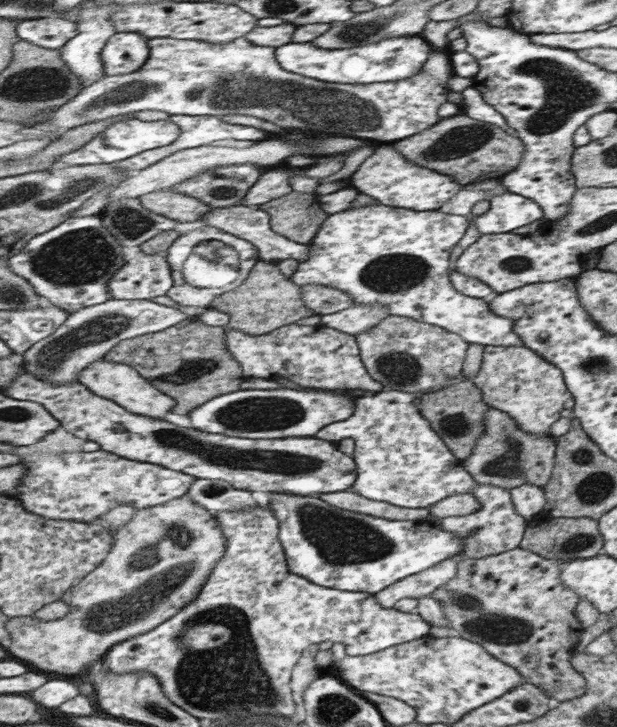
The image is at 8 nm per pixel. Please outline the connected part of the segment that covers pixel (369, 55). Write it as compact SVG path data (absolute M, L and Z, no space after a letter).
M412 34L346 50L320 50L308 42L290 42L278 47L277 58L282 69L308 78L338 84L370 85L375 82L398 81L416 75L425 62L428 62L430 50L433 50L431 43L420 34Z

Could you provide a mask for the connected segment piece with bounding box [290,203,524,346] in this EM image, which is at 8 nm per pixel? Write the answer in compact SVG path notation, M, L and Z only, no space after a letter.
M376 204L362 207L350 207L344 212L338 214L330 214L322 222L316 236L308 244L308 250L310 255L305 262L299 262L296 271L291 275L290 279L298 286L329 286L332 289L340 290L350 296L350 299L355 305L379 305L380 307L388 308L390 310L390 316L406 316L406 318L414 318L420 322L425 322L431 326L438 326L447 332L458 334L464 341L478 344L478 345L492 345L492 346L516 346L524 345L522 340L517 336L513 330L514 320L512 318L502 318L498 314L494 314L490 310L489 304L486 304L484 300L480 298L471 298L461 294L455 290L454 283L451 279L451 272L453 265L452 262L452 250L458 241L465 236L466 229L469 228L469 219L464 216L458 216L456 214L446 214L442 210L428 210L428 211L415 211L404 208L396 208L393 206L384 206L383 204Z

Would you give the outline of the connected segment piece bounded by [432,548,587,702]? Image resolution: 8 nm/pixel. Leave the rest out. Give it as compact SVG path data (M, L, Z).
M514 549L486 558L458 559L458 572L448 583L432 592L440 601L448 625L456 635L481 643L494 658L516 668L524 681L552 690L555 702L562 702L586 693L586 680L572 665L572 651L584 632L576 618L575 609L580 600L572 587L562 583L562 562L545 559L534 551Z

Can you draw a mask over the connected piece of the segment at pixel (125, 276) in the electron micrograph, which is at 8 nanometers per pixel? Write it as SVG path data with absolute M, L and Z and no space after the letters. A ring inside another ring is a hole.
M167 253L145 254L122 268L111 283L114 300L140 301L166 296L173 289L173 267Z

